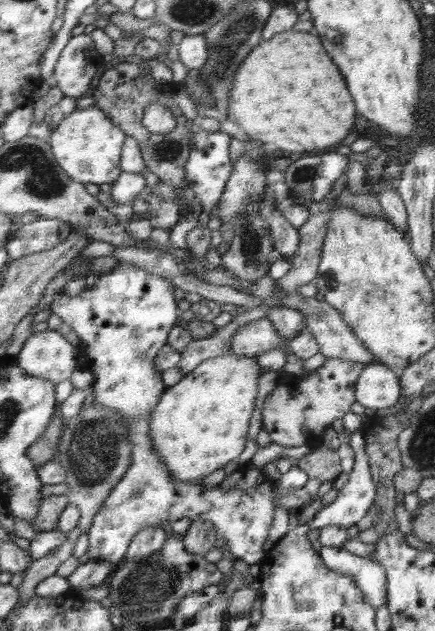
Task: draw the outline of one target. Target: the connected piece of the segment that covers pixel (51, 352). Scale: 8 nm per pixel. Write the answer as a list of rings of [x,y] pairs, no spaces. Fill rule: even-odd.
[[[46,330],[34,333],[24,344],[22,351],[18,354],[18,365],[20,365],[28,374],[38,376],[45,380],[52,380],[56,385],[71,380],[72,374],[78,364],[78,346],[72,344],[64,334],[58,330]]]

